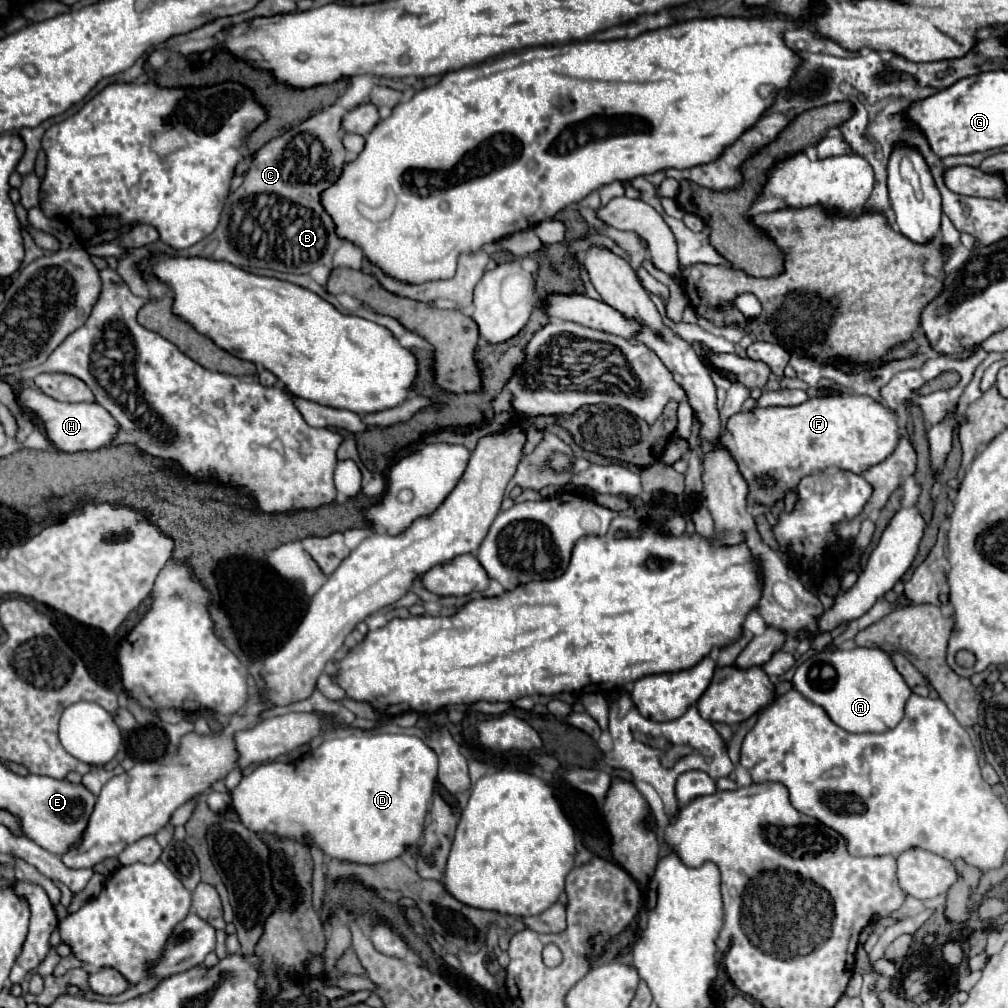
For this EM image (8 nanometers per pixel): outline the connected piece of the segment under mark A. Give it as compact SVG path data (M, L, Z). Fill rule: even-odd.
M856 646L852 650L824 650L796 668L792 684L804 698L822 706L834 720L834 724L838 724L846 732L882 734L894 728L902 720L906 702L912 696L912 688L896 670L890 654L880 648ZM824 666L832 666L836 670L836 676L824 680Z

